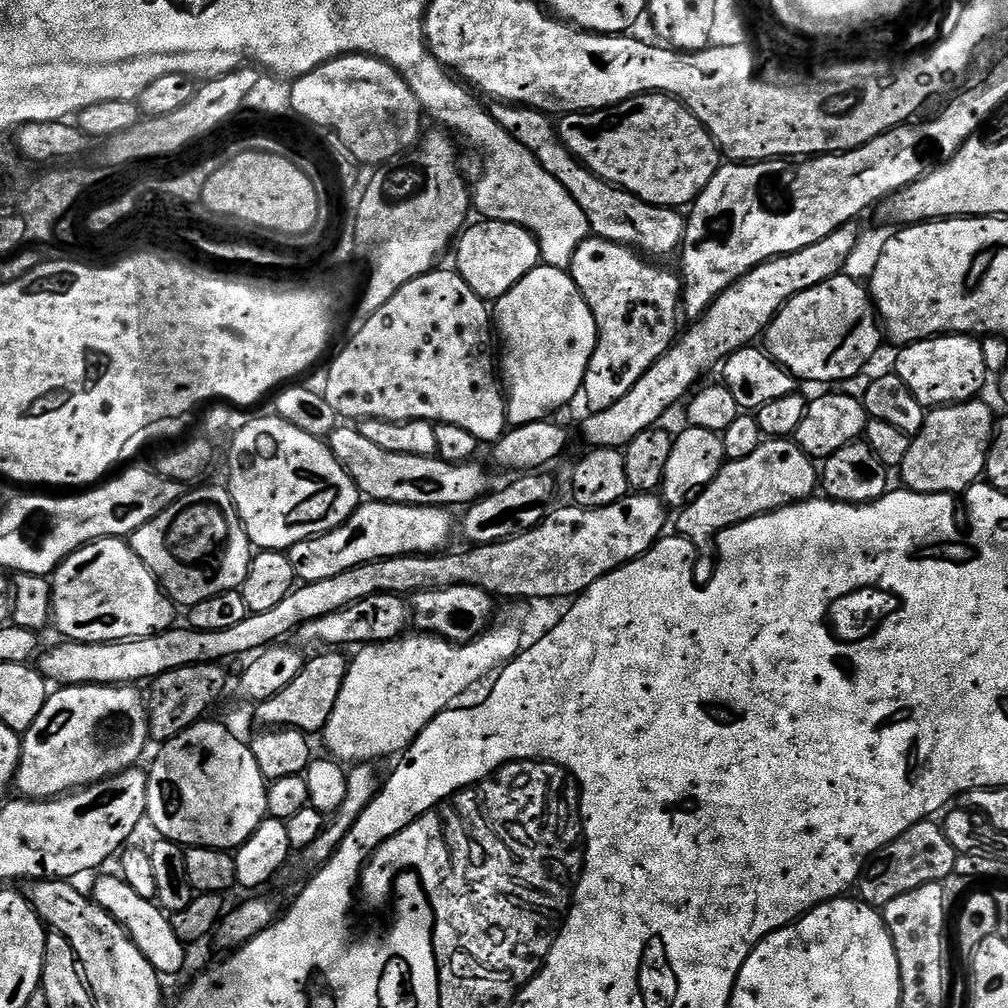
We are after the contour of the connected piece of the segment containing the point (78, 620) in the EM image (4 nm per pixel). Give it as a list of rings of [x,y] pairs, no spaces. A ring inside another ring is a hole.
[[[107,536],[95,540],[84,548],[70,554],[50,577],[52,589],[52,620],[54,628],[61,632],[63,639],[77,644],[113,644],[119,640],[141,640],[159,632],[167,632],[177,623],[177,605],[171,596],[160,586],[146,562],[138,558],[127,539]]]

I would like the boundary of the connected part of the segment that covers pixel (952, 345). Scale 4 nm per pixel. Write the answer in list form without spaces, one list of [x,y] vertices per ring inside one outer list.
[[[933,336],[930,340],[903,345],[899,350],[895,375],[906,382],[910,394],[914,394],[926,410],[966,404],[977,399],[984,383],[990,379],[986,358],[982,358],[982,343],[970,336]]]

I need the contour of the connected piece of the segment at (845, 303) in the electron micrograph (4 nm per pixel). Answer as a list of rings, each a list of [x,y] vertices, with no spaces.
[[[841,274],[818,286],[798,294],[778,313],[768,326],[766,351],[777,364],[791,372],[797,381],[813,380],[816,384],[836,384],[839,380],[852,380],[872,359],[880,348],[882,324],[869,289],[864,288],[848,274]]]

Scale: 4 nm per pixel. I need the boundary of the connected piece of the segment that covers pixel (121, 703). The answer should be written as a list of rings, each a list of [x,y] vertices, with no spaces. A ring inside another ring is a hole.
[[[73,684],[53,691],[42,706],[42,714],[23,733],[20,742],[20,764],[16,767],[16,788],[21,797],[30,800],[54,800],[99,780],[109,780],[119,772],[137,767],[144,756],[144,747],[150,744],[148,706],[145,693],[136,686],[110,684]]]

